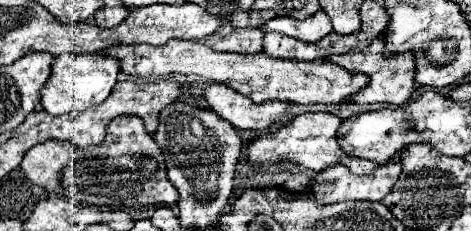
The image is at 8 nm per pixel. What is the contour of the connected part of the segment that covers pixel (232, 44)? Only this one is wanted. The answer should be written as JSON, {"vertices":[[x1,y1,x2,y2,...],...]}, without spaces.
{"vertices":[[238,28,218,38,212,48,218,52,238,52,238,54,254,54,262,52,262,30,258,28]]}

